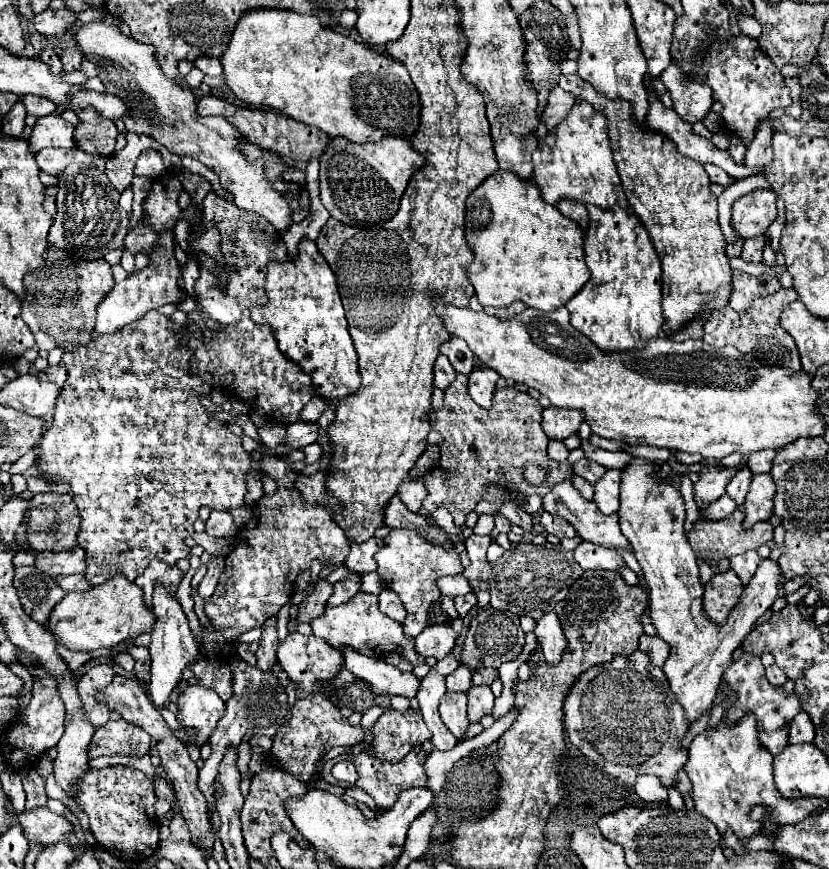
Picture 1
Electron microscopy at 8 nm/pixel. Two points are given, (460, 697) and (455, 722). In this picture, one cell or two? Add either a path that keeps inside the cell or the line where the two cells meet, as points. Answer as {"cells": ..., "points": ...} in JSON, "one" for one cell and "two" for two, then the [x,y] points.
{"cells":"one","points":[[460,717]]}

